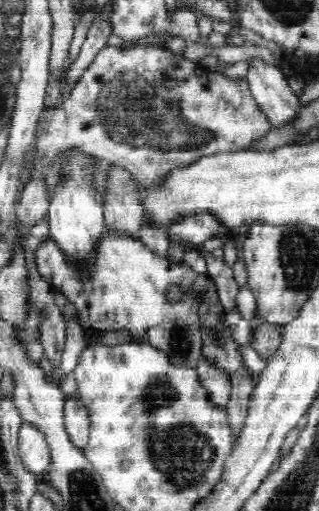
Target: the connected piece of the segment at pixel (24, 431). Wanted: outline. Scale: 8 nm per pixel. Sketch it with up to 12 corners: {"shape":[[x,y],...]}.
{"shape":[[23,422],[18,451],[34,474],[47,474],[50,449],[37,425]]}

